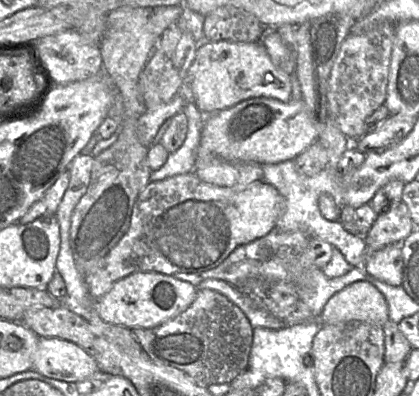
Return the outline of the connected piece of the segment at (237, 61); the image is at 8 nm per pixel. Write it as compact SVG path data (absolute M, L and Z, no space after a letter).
M208 41L196 49L188 69L192 102L204 114L215 114L255 97L288 102L292 95L292 80L293 74L276 67L258 41Z

